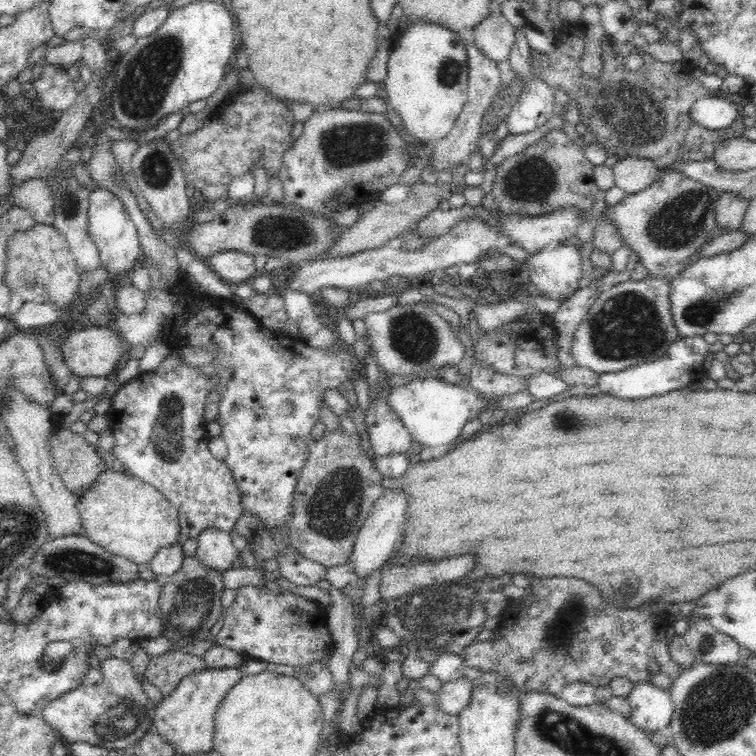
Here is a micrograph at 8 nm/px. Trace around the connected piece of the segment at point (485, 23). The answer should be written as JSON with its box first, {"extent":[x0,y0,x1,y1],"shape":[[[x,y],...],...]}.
{"extent":[469,6,516,62],"shape":[[[490,6],[490,14],[473,26],[469,33],[472,34],[473,43],[486,55],[486,58],[496,62],[509,60],[509,54],[516,42],[515,28],[504,18],[499,7]]]}

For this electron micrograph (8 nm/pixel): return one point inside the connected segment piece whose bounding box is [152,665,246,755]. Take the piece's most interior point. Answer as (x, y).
(185, 718)

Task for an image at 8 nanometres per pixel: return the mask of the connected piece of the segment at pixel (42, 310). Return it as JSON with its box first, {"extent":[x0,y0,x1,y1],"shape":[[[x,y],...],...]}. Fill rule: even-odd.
{"extent":[10,302,60,331],"shape":[[[24,302],[20,310],[10,317],[14,327],[26,331],[56,324],[59,315],[60,312],[48,303],[43,305],[39,302]]]}

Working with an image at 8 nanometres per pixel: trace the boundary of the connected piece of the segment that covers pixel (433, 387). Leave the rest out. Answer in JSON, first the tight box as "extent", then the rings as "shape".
{"extent":[387,379,486,447],"shape":[[[413,379],[407,384],[391,388],[387,396],[387,403],[390,408],[398,415],[398,418],[404,423],[404,427],[408,429],[408,433],[412,436],[413,441],[420,443],[425,447],[447,446],[450,443],[462,442],[460,434],[462,428],[468,421],[478,418],[480,410],[486,406],[486,399],[478,394],[471,386],[467,389],[460,385],[454,385],[448,381],[440,379]]]}

